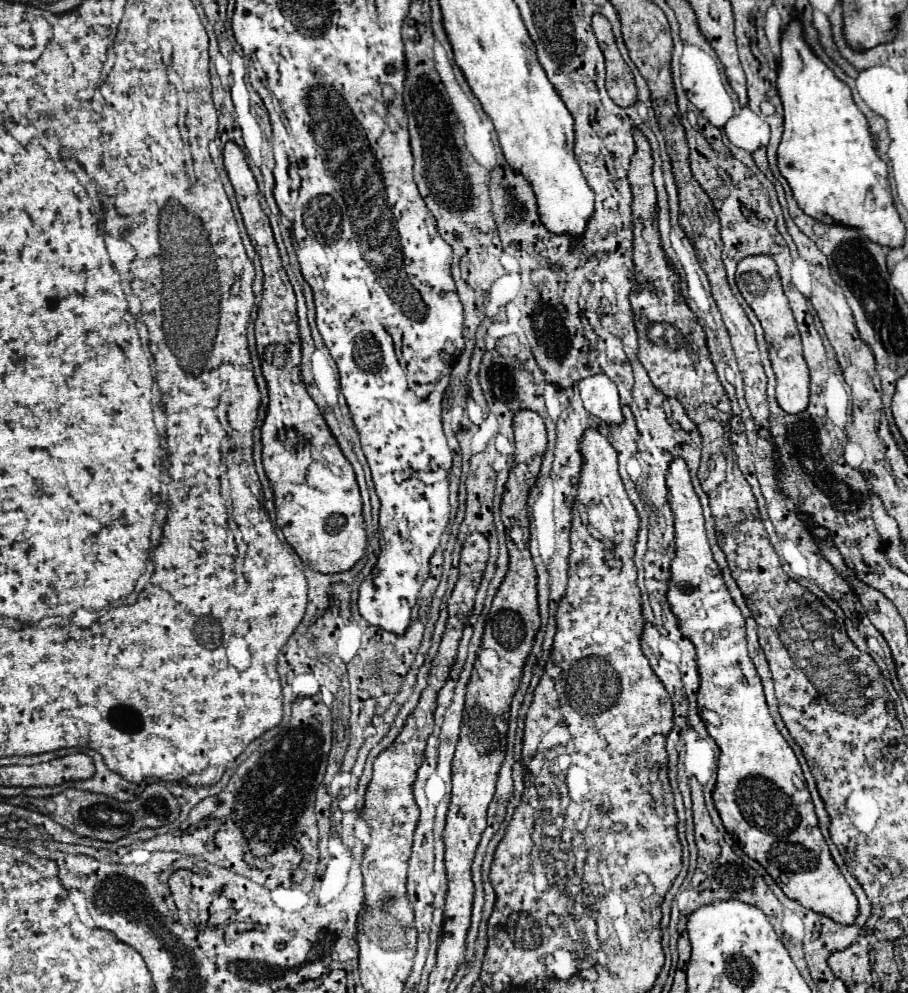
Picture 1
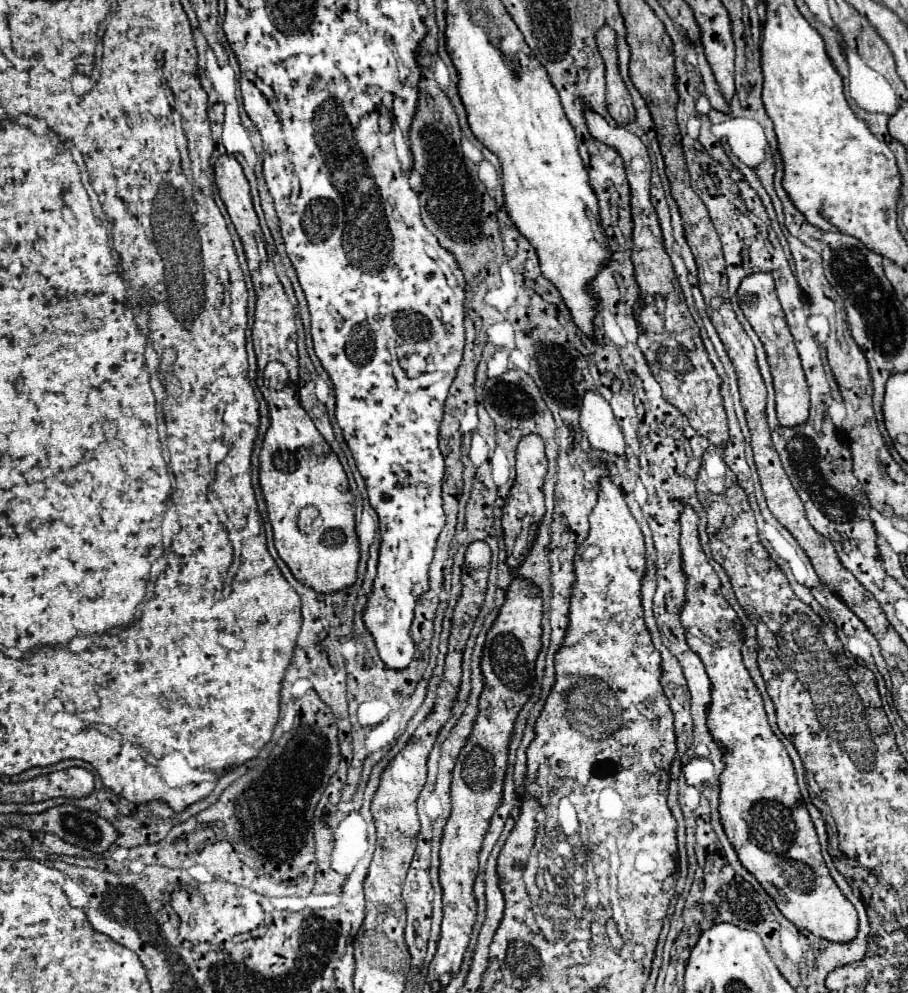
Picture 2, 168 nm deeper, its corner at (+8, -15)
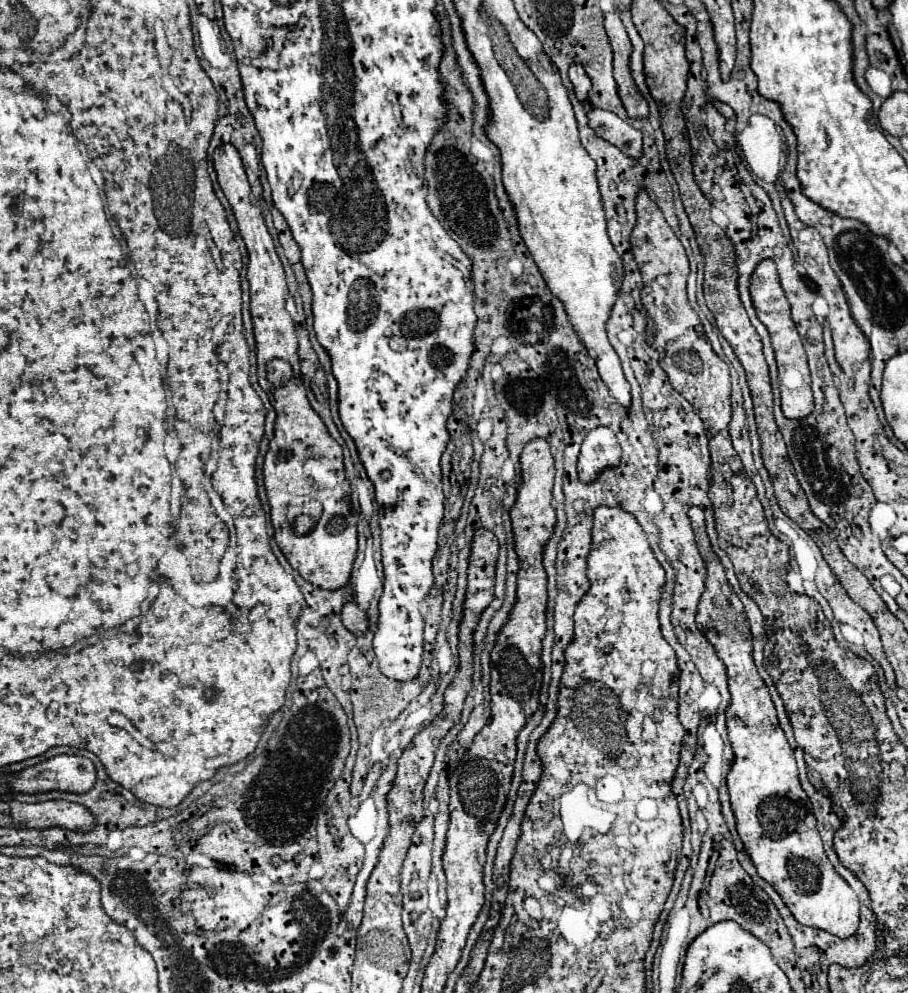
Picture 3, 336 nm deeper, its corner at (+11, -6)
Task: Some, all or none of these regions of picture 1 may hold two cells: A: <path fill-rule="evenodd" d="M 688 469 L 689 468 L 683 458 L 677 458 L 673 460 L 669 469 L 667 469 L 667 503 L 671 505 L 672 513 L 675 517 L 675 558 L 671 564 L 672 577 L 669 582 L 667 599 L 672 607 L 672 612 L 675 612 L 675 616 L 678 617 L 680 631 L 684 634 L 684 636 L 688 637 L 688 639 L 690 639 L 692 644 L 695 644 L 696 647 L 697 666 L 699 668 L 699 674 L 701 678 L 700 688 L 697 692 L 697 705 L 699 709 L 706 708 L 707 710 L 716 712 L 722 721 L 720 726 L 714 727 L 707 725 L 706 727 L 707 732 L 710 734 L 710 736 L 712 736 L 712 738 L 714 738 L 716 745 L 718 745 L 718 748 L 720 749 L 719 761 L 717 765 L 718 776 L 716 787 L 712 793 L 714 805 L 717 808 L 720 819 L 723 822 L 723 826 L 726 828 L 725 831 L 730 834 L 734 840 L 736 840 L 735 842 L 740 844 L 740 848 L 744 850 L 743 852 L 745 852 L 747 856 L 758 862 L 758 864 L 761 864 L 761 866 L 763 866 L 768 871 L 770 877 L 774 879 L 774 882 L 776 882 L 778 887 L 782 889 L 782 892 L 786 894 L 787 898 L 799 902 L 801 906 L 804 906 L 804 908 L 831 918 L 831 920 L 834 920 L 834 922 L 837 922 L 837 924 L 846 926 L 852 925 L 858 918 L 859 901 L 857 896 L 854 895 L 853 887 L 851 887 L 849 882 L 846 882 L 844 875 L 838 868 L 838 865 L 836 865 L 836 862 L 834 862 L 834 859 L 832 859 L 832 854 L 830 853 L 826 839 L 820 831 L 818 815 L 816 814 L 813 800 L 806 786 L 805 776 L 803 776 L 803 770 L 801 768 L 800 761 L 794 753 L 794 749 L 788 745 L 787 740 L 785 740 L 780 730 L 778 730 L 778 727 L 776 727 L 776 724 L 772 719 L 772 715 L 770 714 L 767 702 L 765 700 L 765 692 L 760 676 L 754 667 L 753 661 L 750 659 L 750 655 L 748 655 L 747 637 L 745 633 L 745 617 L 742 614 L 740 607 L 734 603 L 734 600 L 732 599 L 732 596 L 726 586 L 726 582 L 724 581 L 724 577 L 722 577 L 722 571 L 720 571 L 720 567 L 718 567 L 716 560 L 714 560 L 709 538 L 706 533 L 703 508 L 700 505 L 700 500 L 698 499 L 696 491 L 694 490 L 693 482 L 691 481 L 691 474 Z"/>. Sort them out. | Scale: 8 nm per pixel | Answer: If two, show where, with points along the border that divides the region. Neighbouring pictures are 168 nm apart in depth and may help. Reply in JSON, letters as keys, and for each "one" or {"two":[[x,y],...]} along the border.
{"A":"one"}

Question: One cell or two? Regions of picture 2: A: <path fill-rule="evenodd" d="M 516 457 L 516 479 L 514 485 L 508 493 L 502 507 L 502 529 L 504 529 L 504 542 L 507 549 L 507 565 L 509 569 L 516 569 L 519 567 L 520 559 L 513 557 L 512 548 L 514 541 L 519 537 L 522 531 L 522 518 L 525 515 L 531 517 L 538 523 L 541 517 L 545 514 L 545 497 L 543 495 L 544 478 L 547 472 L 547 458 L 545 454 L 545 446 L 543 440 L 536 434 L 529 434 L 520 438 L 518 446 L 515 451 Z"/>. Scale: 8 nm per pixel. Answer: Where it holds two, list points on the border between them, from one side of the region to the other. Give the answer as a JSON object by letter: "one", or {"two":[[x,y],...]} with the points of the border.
{"A":"one"}

